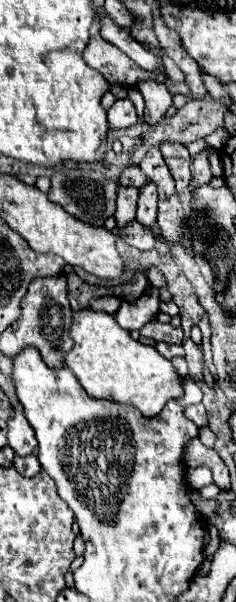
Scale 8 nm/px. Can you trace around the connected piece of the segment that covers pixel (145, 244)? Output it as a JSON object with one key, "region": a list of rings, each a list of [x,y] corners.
{"region":[[[132,222],[128,224],[126,228],[120,230],[120,236],[134,248],[138,250],[152,250],[156,246],[156,232],[152,228],[146,228],[138,222]]]}

